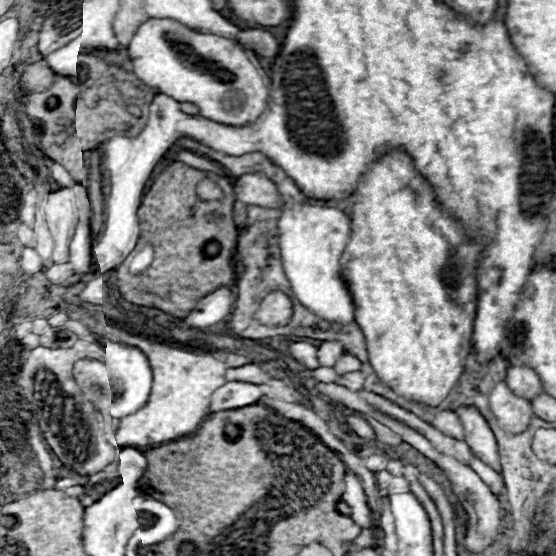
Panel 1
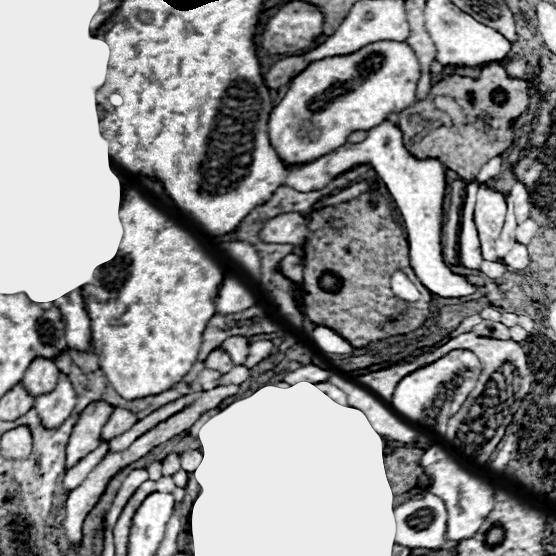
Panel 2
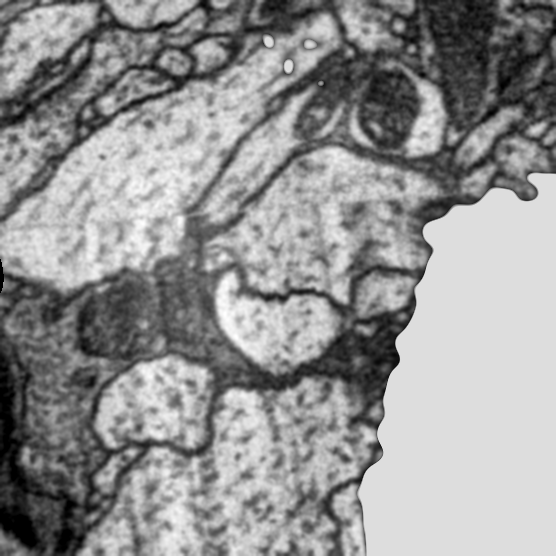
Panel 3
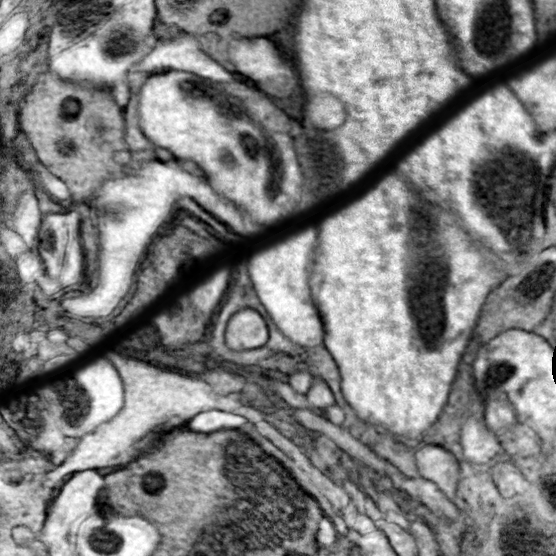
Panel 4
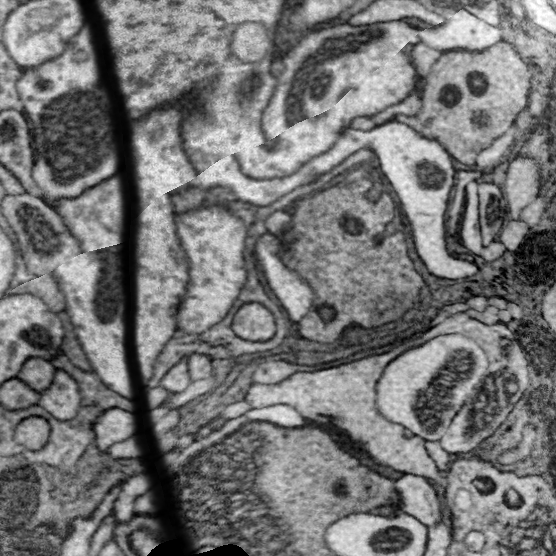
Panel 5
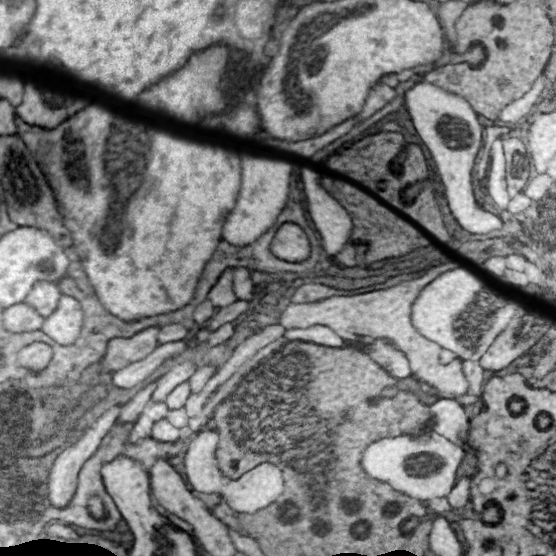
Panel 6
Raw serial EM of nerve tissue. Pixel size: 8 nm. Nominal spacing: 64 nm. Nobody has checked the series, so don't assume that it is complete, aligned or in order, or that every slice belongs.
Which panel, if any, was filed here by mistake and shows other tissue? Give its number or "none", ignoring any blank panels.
3

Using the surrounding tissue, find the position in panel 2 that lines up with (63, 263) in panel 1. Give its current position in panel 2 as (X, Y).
(483, 263)

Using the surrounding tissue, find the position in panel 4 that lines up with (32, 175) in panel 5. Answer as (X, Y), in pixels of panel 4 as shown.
(544, 232)

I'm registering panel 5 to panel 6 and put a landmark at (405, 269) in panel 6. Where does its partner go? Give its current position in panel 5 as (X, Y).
(369, 340)

